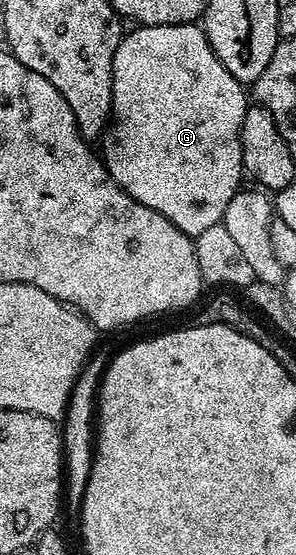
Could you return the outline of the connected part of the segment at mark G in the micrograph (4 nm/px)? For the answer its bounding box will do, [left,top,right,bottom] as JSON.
[101,24,249,236]

